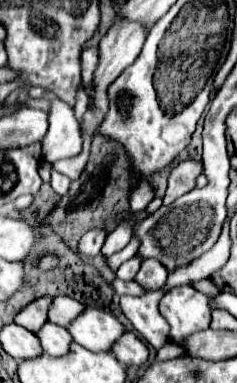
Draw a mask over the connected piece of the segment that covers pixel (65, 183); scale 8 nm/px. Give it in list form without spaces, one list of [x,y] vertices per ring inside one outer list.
[[[53,171],[53,175],[51,175],[51,187],[53,187],[53,191],[55,191],[57,195],[65,195],[65,193],[69,191],[69,183],[71,183],[71,181],[69,181],[65,175]]]

